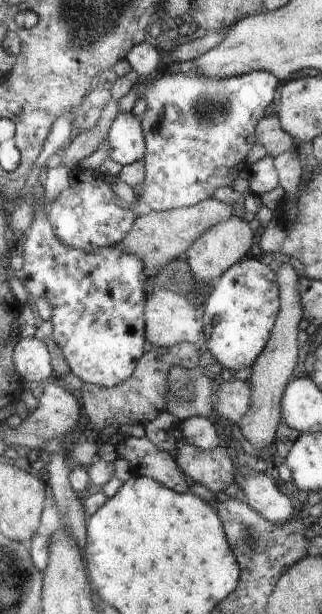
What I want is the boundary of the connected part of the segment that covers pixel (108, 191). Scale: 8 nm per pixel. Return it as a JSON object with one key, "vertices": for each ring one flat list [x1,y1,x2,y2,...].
{"vertices":[[79,168,71,174,70,186,54,203,49,203,42,191,37,203,46,206,48,217,58,237,66,244,89,253,98,253,107,247,121,245,136,225,140,210,125,210,119,206,119,195,115,192,107,175]]}

